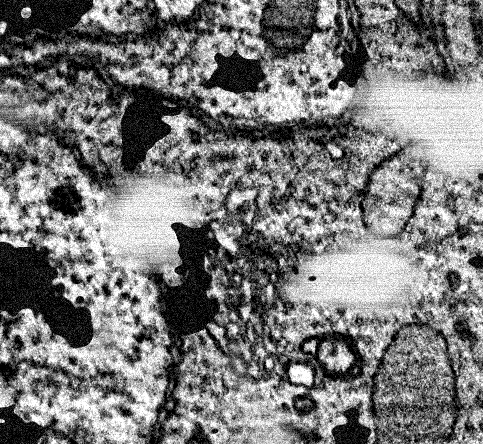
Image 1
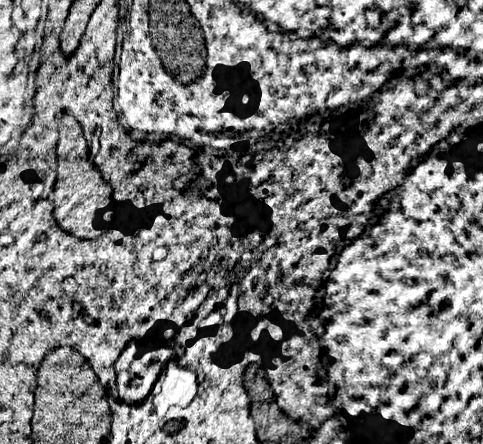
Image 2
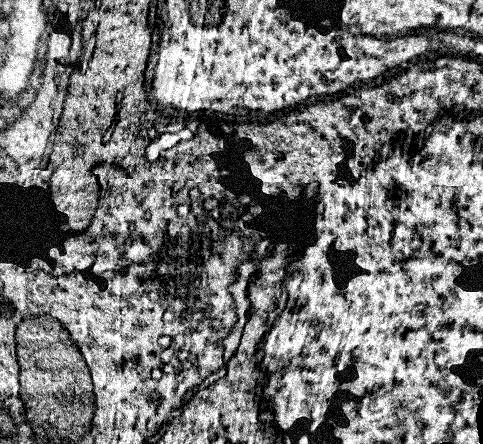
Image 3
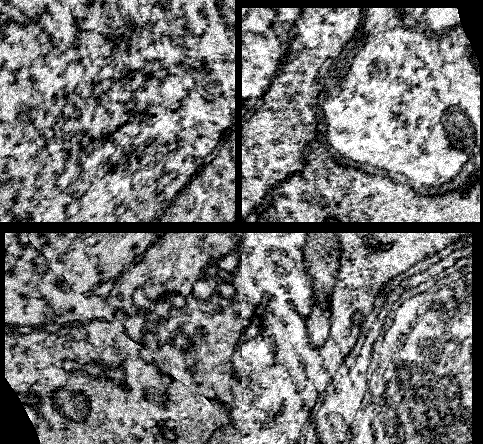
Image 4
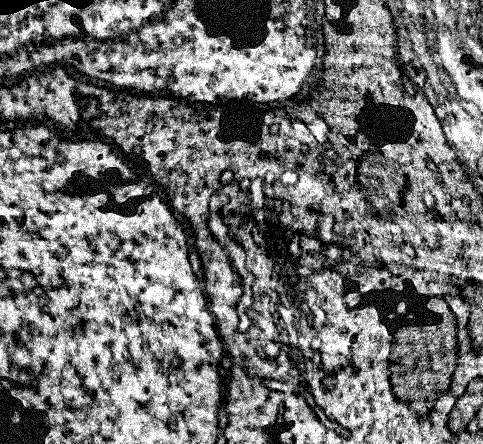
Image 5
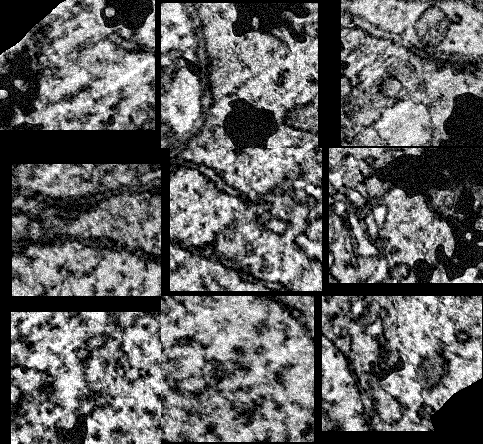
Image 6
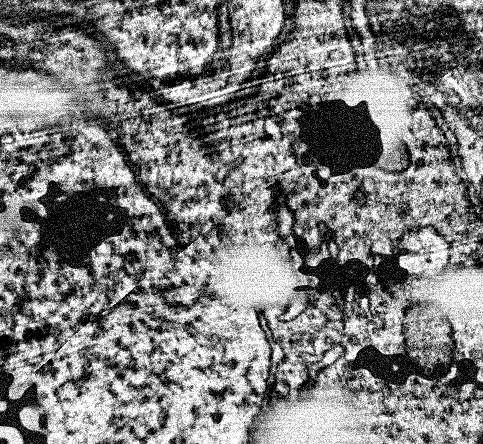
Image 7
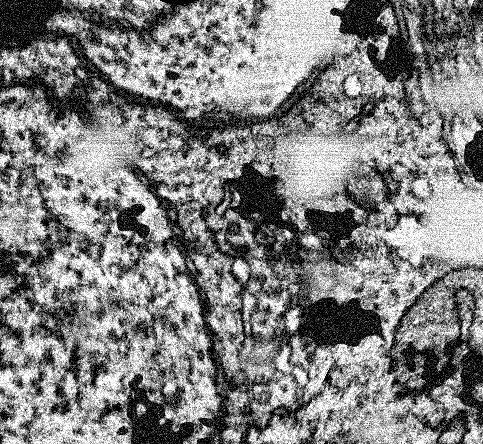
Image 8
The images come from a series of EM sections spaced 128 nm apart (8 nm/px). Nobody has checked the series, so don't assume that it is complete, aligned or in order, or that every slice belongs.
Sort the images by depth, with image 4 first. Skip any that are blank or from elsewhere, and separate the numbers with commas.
4, 7, 6, 8, 5, 3, 1, 2

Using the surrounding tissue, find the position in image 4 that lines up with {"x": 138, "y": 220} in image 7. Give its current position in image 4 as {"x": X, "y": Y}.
{"x": 203, "y": 117}

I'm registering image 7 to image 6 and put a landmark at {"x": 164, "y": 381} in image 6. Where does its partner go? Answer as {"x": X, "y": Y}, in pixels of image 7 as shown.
{"x": 78, "y": 315}

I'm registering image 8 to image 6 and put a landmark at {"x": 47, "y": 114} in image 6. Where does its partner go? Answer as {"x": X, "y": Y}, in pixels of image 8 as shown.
{"x": 151, "y": 39}

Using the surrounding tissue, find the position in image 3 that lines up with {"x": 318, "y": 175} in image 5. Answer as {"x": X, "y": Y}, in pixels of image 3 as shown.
{"x": 133, "y": 188}

